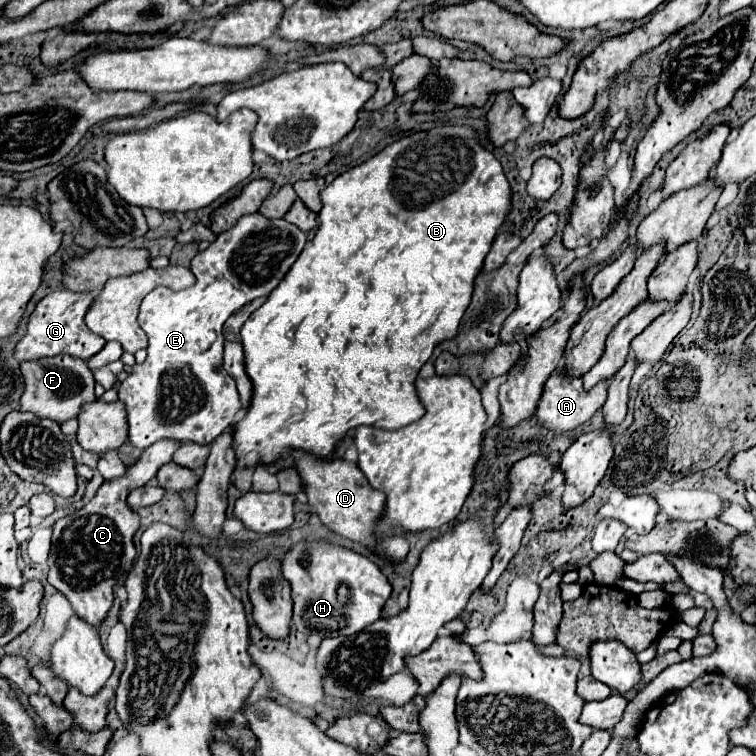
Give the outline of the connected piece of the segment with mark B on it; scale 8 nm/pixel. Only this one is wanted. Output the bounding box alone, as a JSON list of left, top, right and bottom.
[234,125,512,463]

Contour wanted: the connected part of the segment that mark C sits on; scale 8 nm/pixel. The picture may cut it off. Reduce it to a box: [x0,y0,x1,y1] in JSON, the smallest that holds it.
[48,439,182,627]

